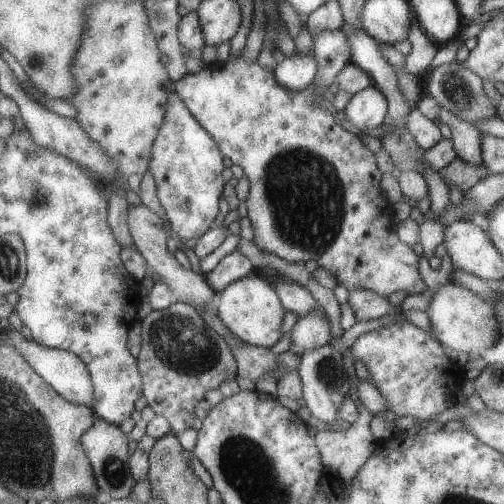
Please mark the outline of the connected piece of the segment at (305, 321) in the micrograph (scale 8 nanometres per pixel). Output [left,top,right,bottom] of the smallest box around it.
[289,305,332,356]

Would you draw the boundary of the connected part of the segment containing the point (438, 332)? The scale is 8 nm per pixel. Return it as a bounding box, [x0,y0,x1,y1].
[426,280,500,356]

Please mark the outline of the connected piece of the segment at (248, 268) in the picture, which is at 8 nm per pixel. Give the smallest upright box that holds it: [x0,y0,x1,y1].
[203,249,256,294]

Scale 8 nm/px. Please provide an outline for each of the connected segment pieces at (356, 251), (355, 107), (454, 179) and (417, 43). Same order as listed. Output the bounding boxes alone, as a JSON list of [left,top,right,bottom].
[[174,52,428,299],[345,85,388,131],[440,156,491,192],[404,14,442,74]]

